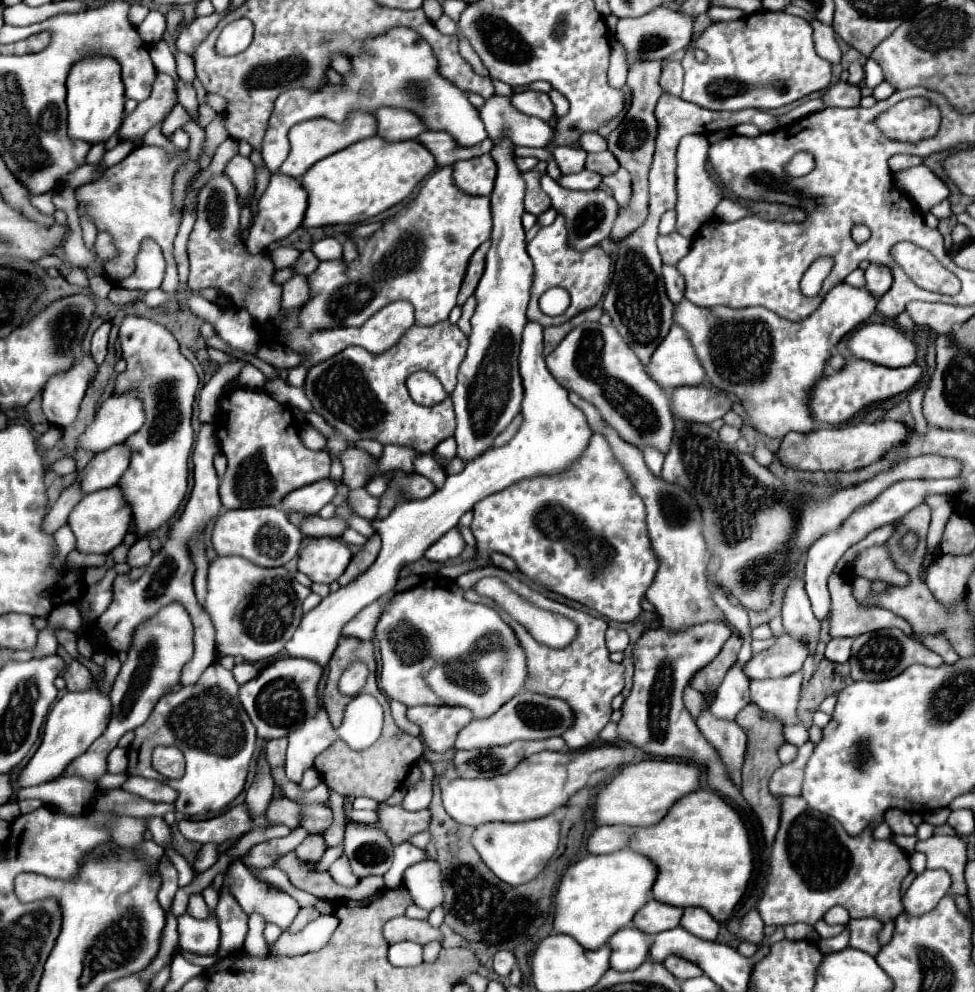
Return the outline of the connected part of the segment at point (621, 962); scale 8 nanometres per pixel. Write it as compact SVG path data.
M621 928L609 940L611 968L617 972L639 968L649 956L649 942L639 928Z

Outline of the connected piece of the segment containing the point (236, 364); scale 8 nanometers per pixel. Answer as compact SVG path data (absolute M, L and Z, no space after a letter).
M233 360L229 364L225 364L223 370L215 372L213 378L203 386L201 394L199 394L199 420L201 422L213 422L213 416L219 408L219 400L221 400L221 394L223 394L223 388L229 380L237 378L239 370L243 368L243 360Z

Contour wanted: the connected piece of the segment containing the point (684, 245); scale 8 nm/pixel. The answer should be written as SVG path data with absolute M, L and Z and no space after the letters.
M671 234L671 236L659 236L657 238L657 246L663 258L663 264L677 264L683 256L689 254L691 248L691 240L687 238L679 238L679 234Z

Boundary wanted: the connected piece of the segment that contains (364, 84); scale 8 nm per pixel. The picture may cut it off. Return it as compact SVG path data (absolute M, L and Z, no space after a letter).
M393 28L391 32L363 44L363 52L357 58L351 58L351 64L353 72L343 76L343 86L327 84L315 92L293 88L277 98L261 150L265 166L271 174L279 172L283 160L289 154L287 132L291 126L321 116L343 122L349 110L375 112L379 106L407 108L419 114L429 130L451 132L457 144L475 146L477 142L483 142L487 138L487 130L479 118L479 112L471 106L465 92L459 92L459 88L453 88L449 80L443 80L443 76L439 76L431 46L417 32L411 32L407 28Z

